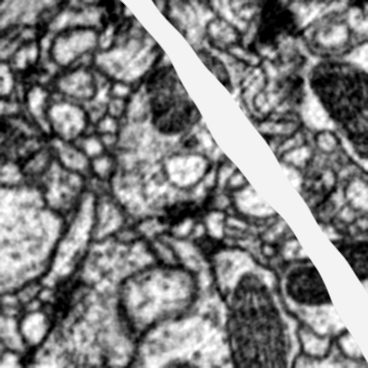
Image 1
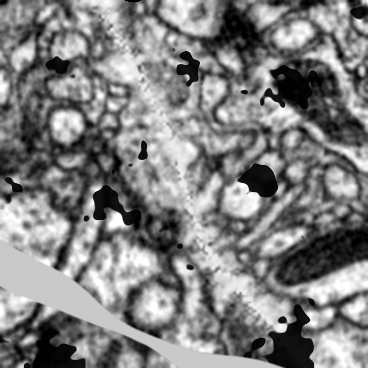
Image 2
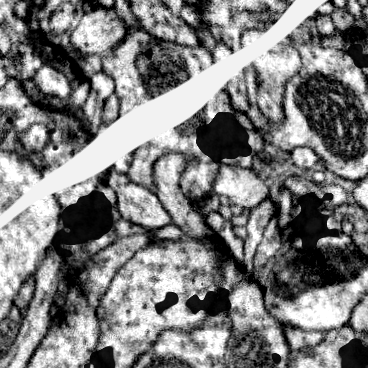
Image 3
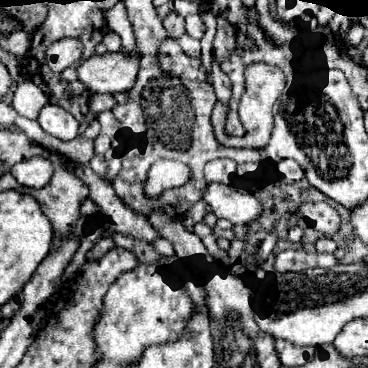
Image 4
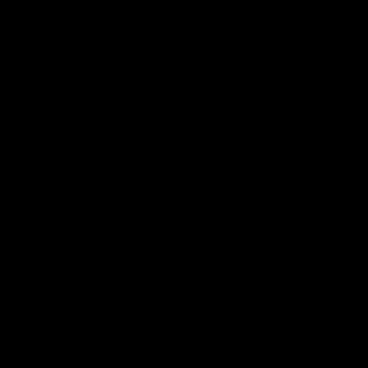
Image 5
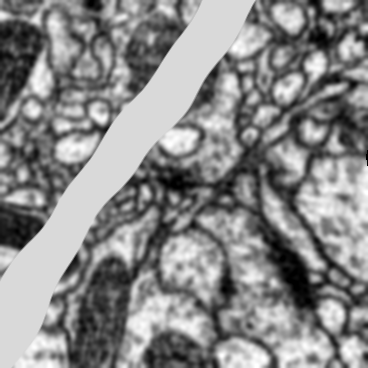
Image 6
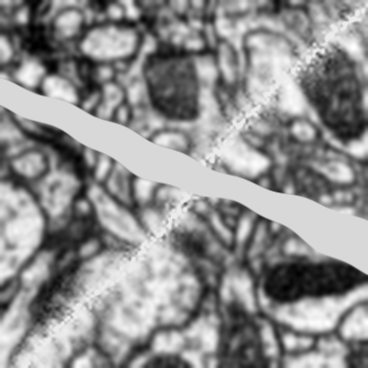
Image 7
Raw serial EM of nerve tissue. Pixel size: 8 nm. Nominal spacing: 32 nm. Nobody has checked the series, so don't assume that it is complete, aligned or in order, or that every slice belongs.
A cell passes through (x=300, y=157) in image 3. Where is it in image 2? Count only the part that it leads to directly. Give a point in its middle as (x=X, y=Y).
(x=292, y=139)

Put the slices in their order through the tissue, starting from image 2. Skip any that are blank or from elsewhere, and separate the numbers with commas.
2, 1, 6, 4, 7, 3

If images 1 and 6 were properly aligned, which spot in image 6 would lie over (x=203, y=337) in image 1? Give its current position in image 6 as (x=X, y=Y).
(x=151, y=310)

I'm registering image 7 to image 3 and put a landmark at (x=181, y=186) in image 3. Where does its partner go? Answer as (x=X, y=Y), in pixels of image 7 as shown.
(x=156, y=198)

